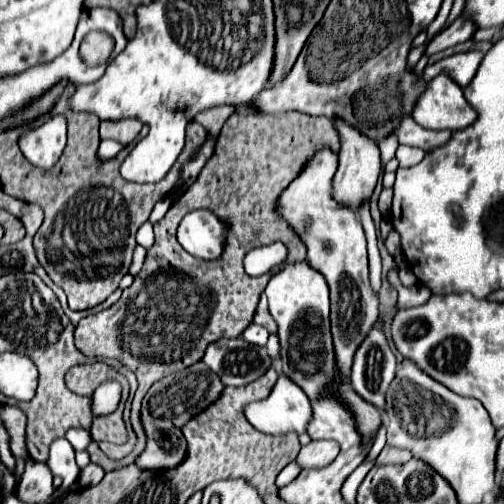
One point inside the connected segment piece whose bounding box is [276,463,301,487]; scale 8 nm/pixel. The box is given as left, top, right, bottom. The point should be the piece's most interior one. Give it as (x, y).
(288, 474)

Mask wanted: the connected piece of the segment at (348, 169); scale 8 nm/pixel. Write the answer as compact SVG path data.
M334 117L332 125L340 135L340 153L338 153L340 155L340 165L338 165L338 171L334 175L334 183L332 183L334 199L352 207L352 209L358 209L360 201L372 195L372 189L374 189L376 179L380 175L380 169L382 169L380 149L378 149L376 139L366 137L356 127L348 125L342 117Z

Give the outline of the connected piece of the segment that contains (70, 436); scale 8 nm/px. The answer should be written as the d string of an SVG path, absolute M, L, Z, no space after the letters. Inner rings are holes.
M70 429L66 433L66 439L70 441L70 445L74 447L74 451L84 451L90 445L90 435L84 429Z

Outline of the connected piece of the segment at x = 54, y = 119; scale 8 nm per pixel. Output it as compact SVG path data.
M52 115L40 127L22 133L18 145L32 165L40 169L54 167L66 145L64 115Z

